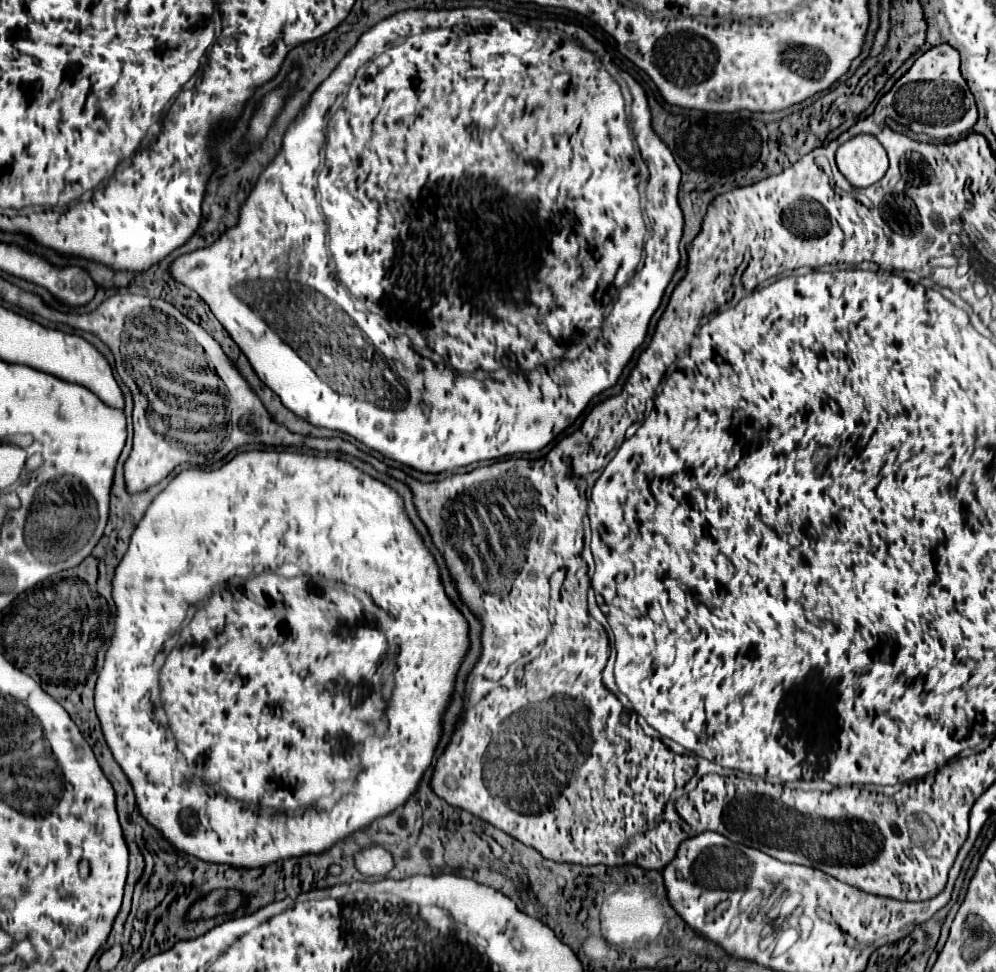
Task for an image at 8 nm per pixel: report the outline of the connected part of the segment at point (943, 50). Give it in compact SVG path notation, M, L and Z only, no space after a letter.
M940 44L926 50L906 74L912 74L912 82L896 94L896 106L892 106L892 114L896 114L896 118L892 118L894 122L916 134L928 134L940 140L954 136L954 124L976 124L976 102L960 74L960 56L952 46Z

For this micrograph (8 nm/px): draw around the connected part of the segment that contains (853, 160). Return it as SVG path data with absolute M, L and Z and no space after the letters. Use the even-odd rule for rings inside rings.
M854 136L838 148L836 164L856 188L866 188L886 174L888 156L874 136Z

